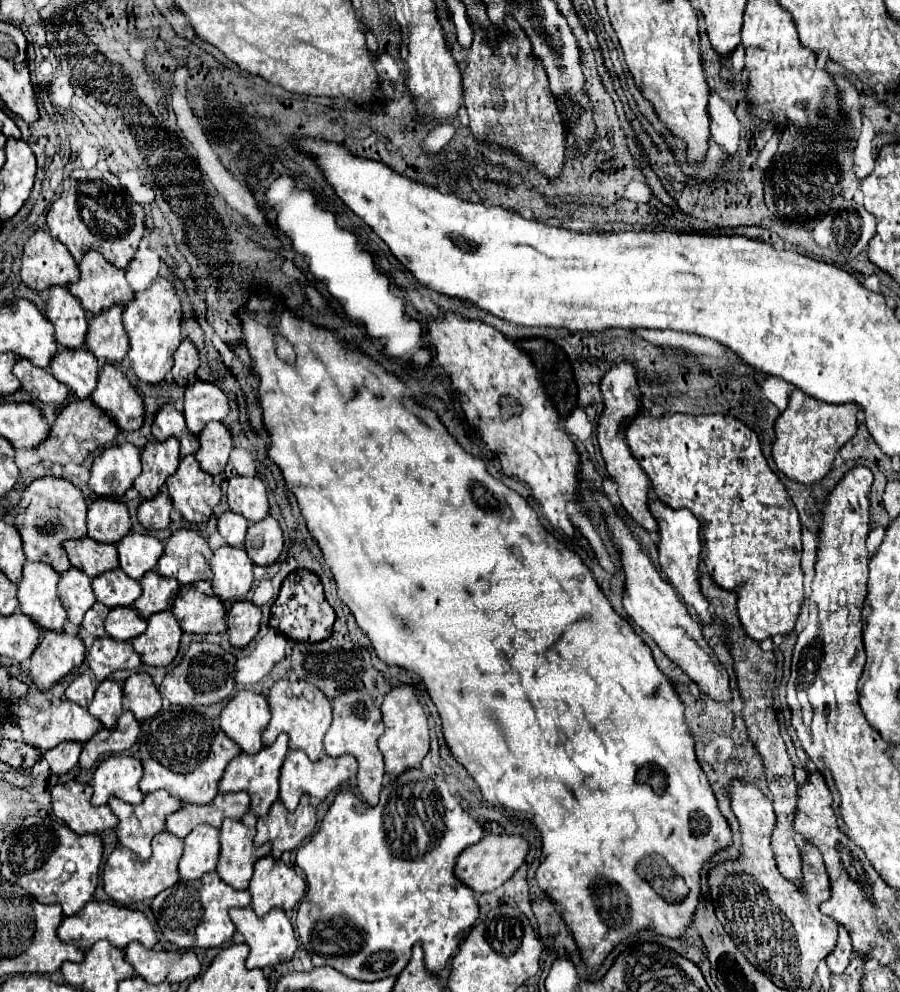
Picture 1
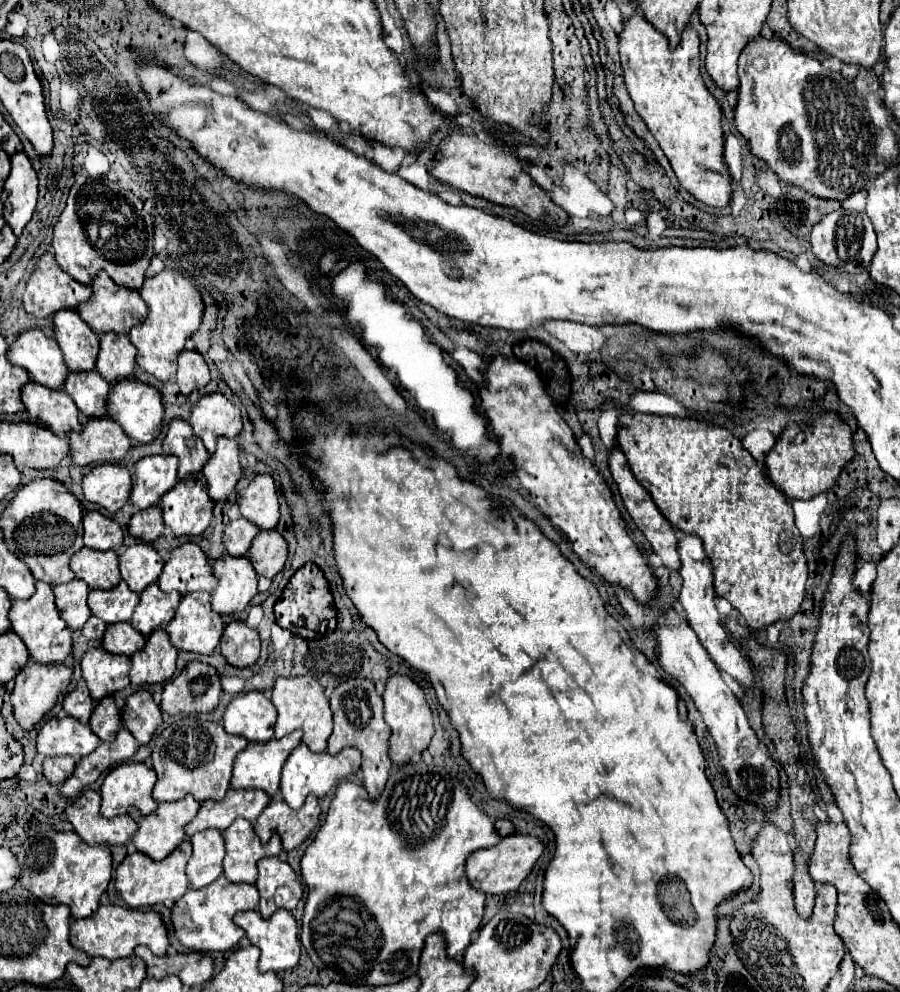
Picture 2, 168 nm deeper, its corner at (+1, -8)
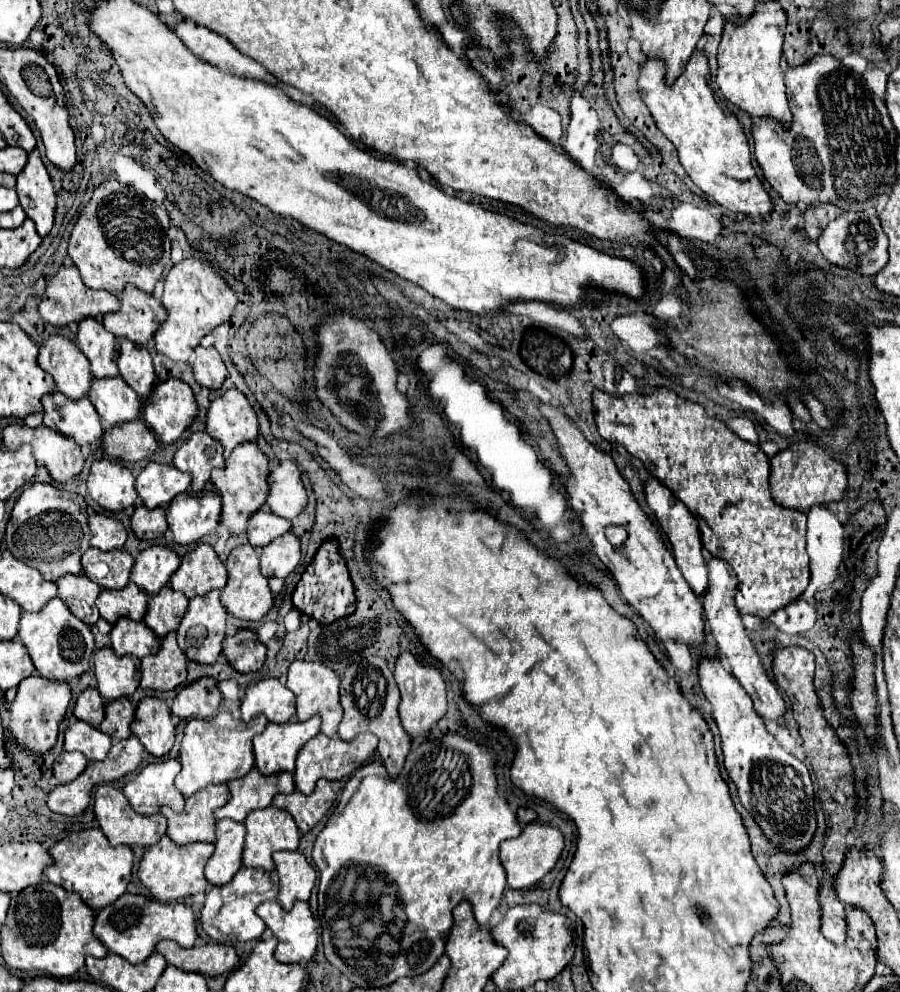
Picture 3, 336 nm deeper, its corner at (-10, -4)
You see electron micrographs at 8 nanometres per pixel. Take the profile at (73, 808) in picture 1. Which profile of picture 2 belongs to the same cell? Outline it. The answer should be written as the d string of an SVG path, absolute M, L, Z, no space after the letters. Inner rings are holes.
M84 790L80 798L66 808L66 818L76 834L92 846L128 844L136 832L136 822L130 816L100 816L100 794L96 790Z

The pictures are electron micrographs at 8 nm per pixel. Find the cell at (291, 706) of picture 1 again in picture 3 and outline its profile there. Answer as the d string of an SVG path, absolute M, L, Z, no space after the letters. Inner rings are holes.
M295 660L289 666L289 676L287 676L287 688L295 692L297 696L297 720L305 722L311 716L319 714L321 716L321 732L329 738L337 736L337 726L341 722L343 710L339 704L339 676L327 668L321 662L305 662L305 660Z

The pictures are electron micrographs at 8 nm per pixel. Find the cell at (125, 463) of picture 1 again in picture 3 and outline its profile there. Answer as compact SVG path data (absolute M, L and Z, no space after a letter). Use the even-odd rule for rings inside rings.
M111 460L93 462L87 478L89 496L105 510L121 512L135 504L135 476L123 464Z

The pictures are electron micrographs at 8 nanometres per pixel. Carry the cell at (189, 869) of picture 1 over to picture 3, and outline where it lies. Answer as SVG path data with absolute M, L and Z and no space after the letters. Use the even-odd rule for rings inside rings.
M223 818L223 820L217 820L215 824L215 836L217 836L215 852L207 860L205 878L213 886L223 886L243 866L241 852L243 852L243 840L245 840L245 826L229 818Z

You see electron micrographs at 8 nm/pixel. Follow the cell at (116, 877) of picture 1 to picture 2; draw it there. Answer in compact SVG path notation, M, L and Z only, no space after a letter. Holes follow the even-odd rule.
M182 842L170 856L156 862L150 856L144 856L142 852L132 852L124 858L124 862L116 868L116 890L124 898L124 902L132 908L150 908L154 904L162 904L166 900L176 902L180 896L188 890L188 878L186 878L186 864L192 856L192 844Z

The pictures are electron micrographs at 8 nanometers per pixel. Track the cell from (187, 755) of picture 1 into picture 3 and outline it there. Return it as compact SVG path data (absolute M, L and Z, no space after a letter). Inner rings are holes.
M229 712L217 714L213 718L197 718L187 722L179 750L181 772L175 778L175 788L183 796L193 796L197 790L209 784L227 784L231 780L243 778L253 768L251 740L255 736L255 730L259 734L265 730L265 726L267 726L265 716L255 716L255 720L243 724Z

